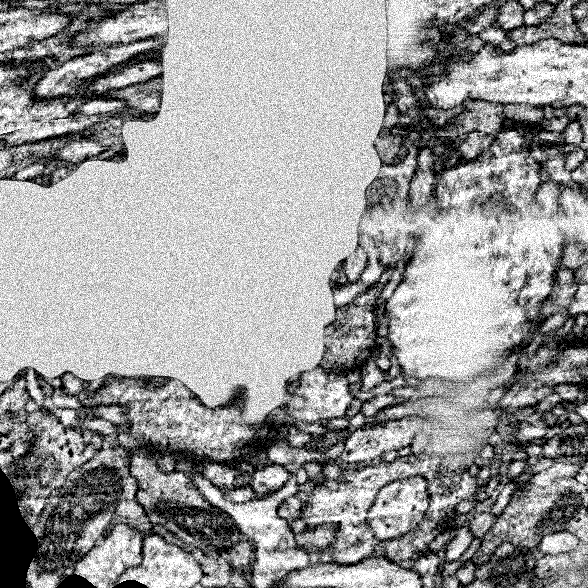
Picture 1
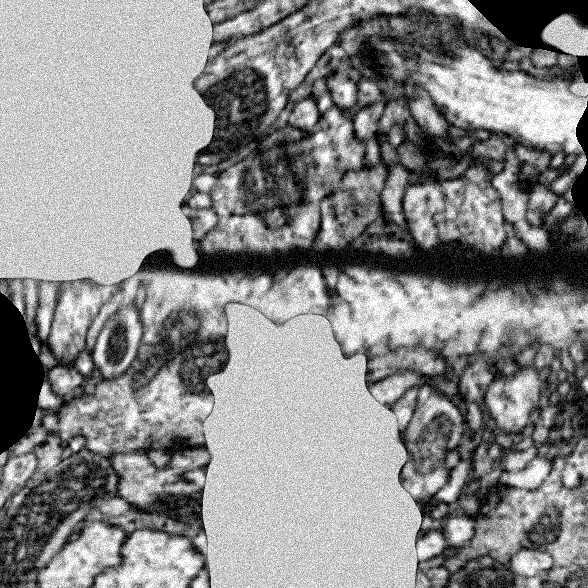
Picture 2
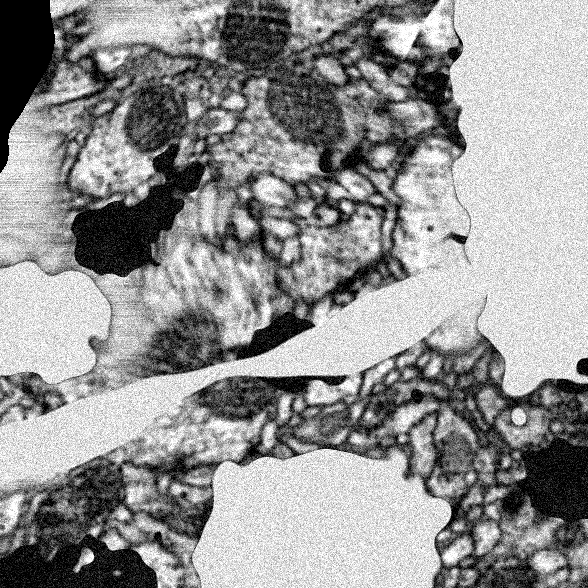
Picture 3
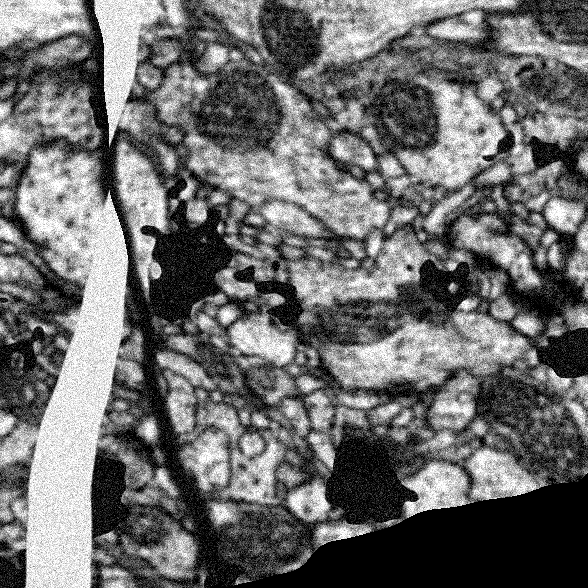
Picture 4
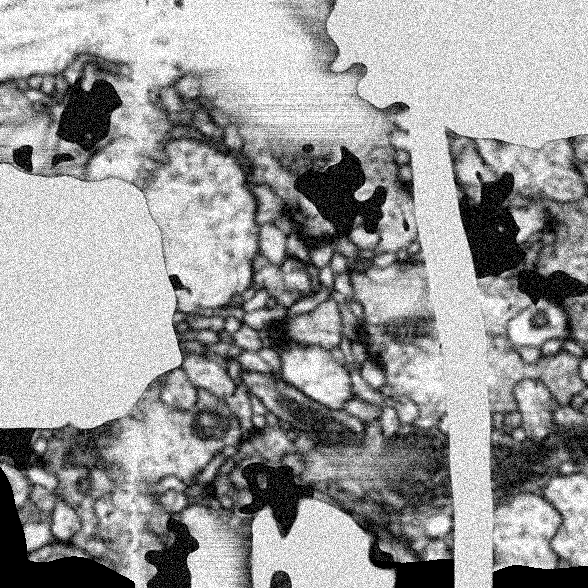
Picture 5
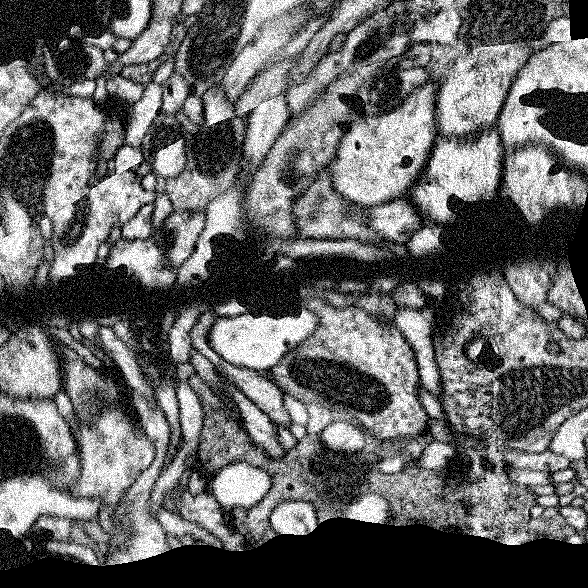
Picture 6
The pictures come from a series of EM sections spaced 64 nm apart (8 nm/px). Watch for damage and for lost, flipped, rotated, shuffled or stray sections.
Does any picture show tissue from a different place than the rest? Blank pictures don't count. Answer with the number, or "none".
6

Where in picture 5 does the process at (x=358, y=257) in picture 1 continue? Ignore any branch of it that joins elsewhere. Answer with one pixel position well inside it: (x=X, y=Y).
(x=272, y=243)

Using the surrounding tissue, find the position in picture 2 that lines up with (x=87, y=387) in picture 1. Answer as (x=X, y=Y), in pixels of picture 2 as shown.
(x=76, y=386)

